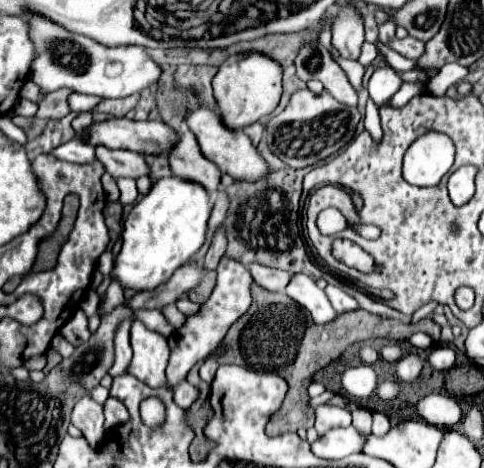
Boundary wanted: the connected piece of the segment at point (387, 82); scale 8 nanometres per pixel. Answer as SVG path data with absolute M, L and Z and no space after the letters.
M383 66L383 68L375 68L375 72L369 78L367 90L369 90L369 96L373 98L373 102L377 106L381 106L385 100L389 100L399 90L401 82L403 82L401 76L393 68Z

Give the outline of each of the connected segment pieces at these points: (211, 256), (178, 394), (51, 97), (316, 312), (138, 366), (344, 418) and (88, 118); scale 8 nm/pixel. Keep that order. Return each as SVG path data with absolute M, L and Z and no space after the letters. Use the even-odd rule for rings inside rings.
M219 226L211 238L211 244L209 244L209 250L207 250L207 256L205 256L205 270L215 270L219 260L223 258L225 254L225 248L227 248L227 238L225 238L225 228Z
M186 380L173 388L173 400L175 400L181 408L185 408L185 410L187 410L197 398L199 398L199 390Z
M63 88L63 90L55 90L55 92L49 92L45 96L45 100L39 104L39 112L37 112L37 118L47 118L47 120L55 120L55 118L63 118L71 112L69 104L67 104L67 98L73 90L69 88Z
M293 274L285 292L289 298L293 298L301 306L305 306L317 324L331 322L337 316L337 312L325 298L325 292L321 288L317 288L315 280L309 278L307 274Z
M135 320L131 324L131 348L133 358L127 366L127 374L139 378L151 388L165 386L165 368L169 360L167 338Z
M321 404L321 406L317 408L317 420L315 420L315 428L317 428L317 430L345 428L350 426L351 422L351 413L349 410L345 410L345 408L325 406L325 404Z
M79 112L79 114L73 118L71 126L73 126L75 134L85 134L85 128L87 128L91 122L93 122L91 112Z

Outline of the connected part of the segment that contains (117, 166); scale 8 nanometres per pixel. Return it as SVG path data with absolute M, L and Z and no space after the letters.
M105 146L95 148L97 158L103 162L105 170L115 178L141 178L149 176L149 166L141 154L129 150L105 150Z

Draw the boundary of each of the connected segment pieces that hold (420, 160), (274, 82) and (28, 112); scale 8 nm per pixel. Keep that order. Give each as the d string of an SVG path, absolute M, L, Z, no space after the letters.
M423 134L405 152L403 178L415 186L437 186L453 166L453 156L453 142L447 134Z
M241 52L229 56L219 66L219 72L213 78L215 100L219 104L219 114L223 122L229 128L239 130L267 118L277 108L281 98L281 74L281 66L263 52Z
M19 100L17 102L17 106L13 108L13 114L15 116L23 116L23 118L29 118L29 116L33 116L37 112L37 104L31 104L29 100Z

